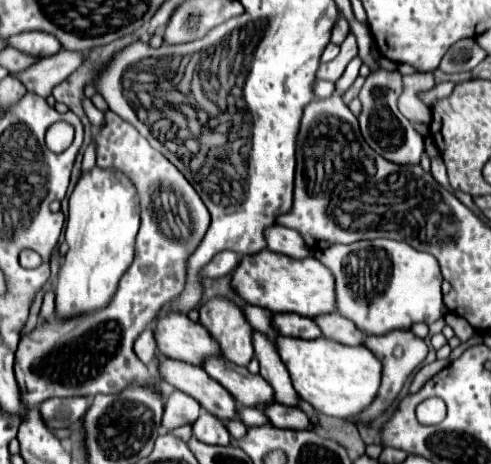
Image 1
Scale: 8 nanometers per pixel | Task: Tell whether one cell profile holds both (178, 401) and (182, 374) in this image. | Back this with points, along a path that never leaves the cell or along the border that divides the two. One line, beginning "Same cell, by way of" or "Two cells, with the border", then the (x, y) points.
Two cells, with the border (170, 389), (181, 390), (182, 392), (189, 394), (190, 396), (192, 396), (192, 398), (195, 398), (200, 403), (202, 410)

